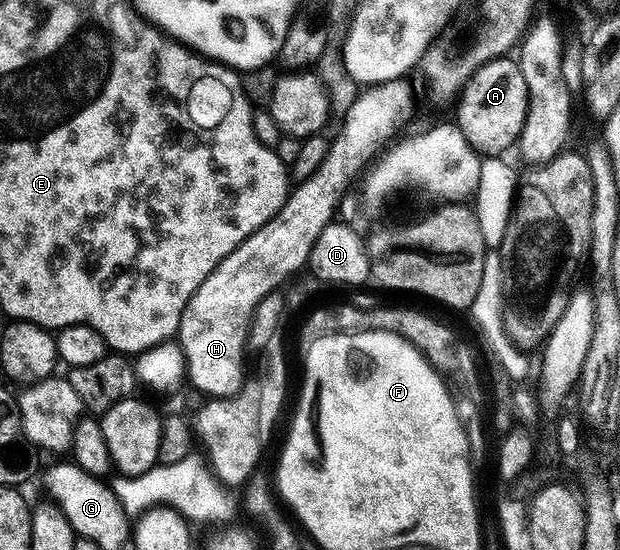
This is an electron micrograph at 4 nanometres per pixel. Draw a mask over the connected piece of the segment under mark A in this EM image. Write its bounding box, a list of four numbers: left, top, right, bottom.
[455,58,528,157]

